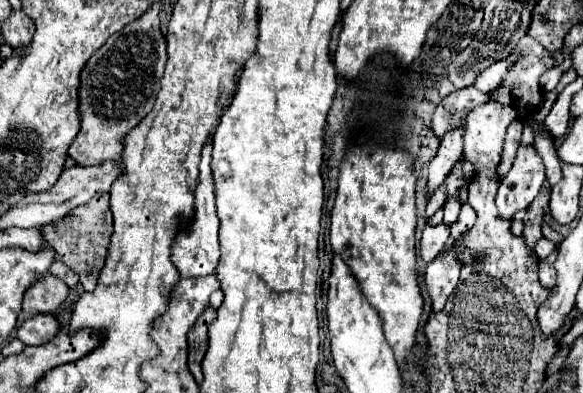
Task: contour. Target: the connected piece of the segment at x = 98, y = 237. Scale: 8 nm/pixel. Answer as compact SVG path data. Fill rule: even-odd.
M107 193L95 195L89 203L73 209L65 221L49 223L49 225L41 227L41 233L57 249L59 261L63 261L67 267L71 267L79 275L81 287L85 291L93 291L97 285L99 271L105 265L107 247L109 247L109 241L113 235L113 217L111 217L111 209L109 209L109 195Z

